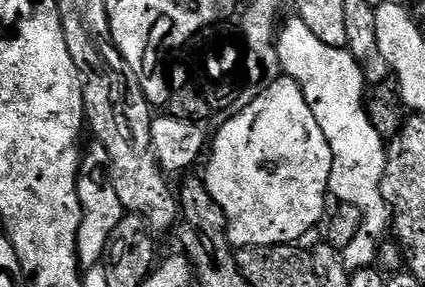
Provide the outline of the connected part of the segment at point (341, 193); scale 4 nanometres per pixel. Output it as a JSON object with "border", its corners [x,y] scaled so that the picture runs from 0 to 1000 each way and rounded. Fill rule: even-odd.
{"border":[[[682,56],[652,111],[652,230],[668,268],[708,296],[713,334],[779,502],[779,613],[774,676],[793,686],[795,707],[814,704],[849,742],[845,822],[802,875],[812,930],[852,941],[878,927],[892,899],[892,836],[908,826],[920,787],[920,735],[896,679],[896,617],[906,596],[911,495],[882,460],[859,387],[864,310],[861,247],[847,216],[835,213],[819,171],[760,153],[722,84],[696,56]]]}

